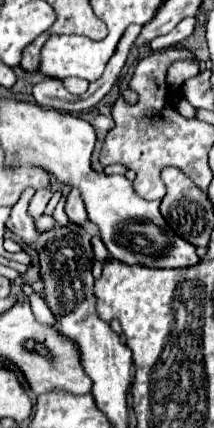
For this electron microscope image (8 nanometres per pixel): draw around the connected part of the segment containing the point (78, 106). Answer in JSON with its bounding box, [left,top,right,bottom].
[32,24,142,114]

